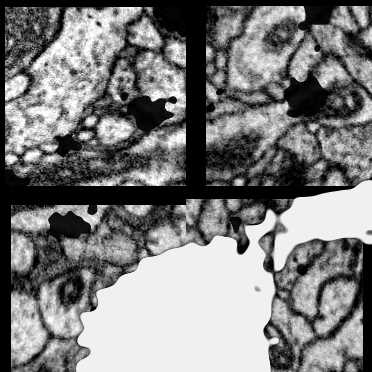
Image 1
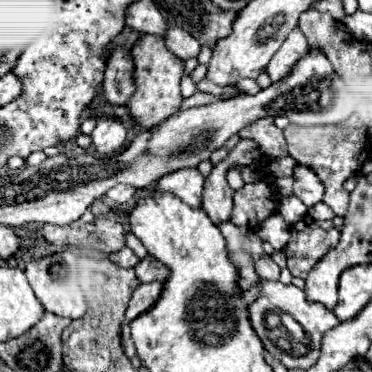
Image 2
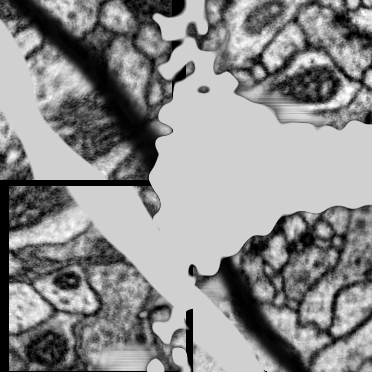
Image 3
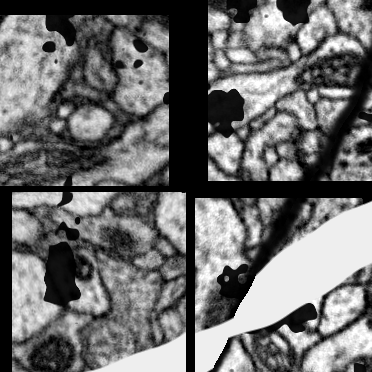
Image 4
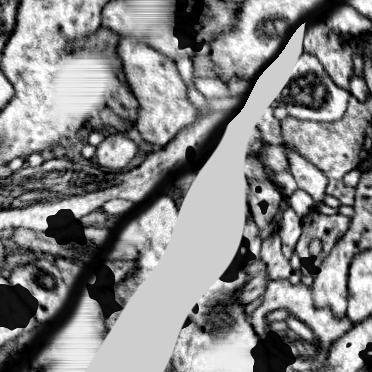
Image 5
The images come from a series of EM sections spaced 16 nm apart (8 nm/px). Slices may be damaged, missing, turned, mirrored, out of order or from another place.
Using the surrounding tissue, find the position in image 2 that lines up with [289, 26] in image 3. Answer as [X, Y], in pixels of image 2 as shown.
[293, 35]

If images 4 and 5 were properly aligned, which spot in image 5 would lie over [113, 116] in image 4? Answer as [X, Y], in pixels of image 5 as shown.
[137, 146]

